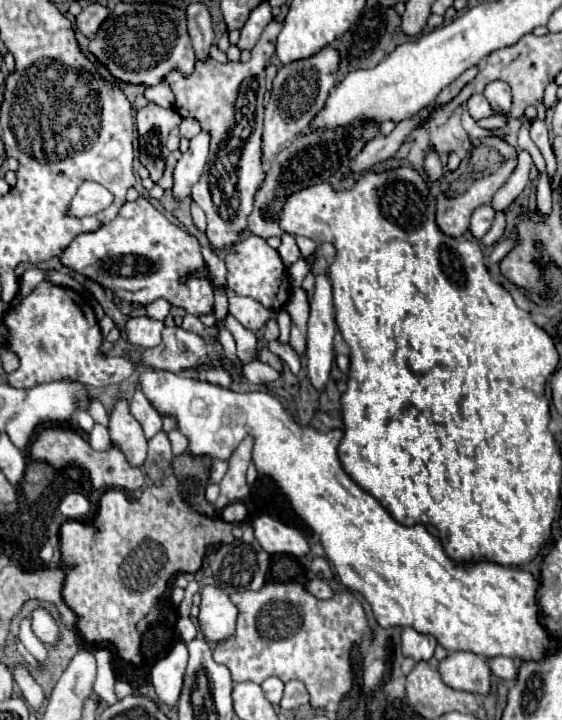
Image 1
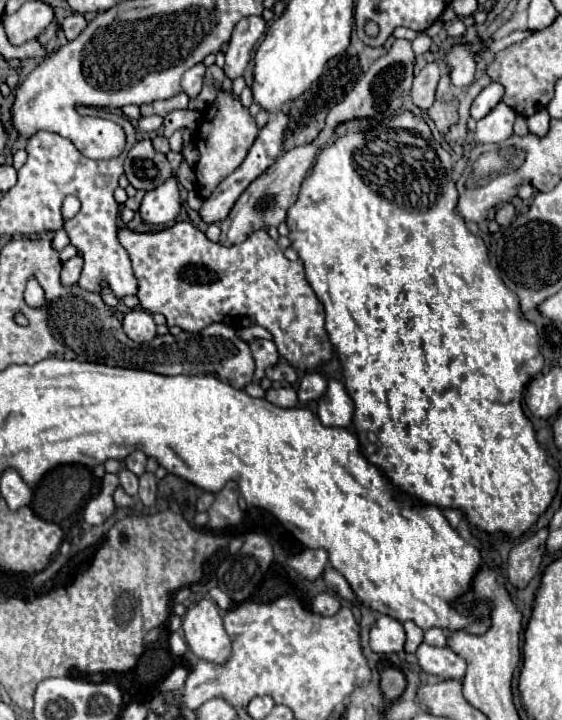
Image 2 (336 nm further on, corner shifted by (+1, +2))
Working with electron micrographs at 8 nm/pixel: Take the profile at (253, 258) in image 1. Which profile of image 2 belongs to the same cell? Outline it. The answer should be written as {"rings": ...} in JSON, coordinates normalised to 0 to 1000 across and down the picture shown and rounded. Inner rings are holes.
{"rings":[[[311,308],[283,322],[237,322],[215,317],[208,322],[215,342],[226,347],[237,381],[247,392],[244,414],[262,433],[283,433],[297,442],[297,453],[319,453],[333,461],[358,461],[379,447],[400,447],[407,453],[457,450],[486,464],[496,492],[528,514],[557,514],[589,497],[589,475],[578,458],[578,431],[543,386],[539,364],[518,364],[504,356],[493,336],[472,322],[450,322],[436,336],[397,342],[368,333],[368,328],[340,308]]]}

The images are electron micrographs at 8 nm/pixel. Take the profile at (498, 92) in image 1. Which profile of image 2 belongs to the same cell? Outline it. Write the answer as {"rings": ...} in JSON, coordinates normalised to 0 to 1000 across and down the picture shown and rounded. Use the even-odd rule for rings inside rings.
{"rings":[[[888,142],[863,164],[849,169],[845,181],[845,194],[856,200],[884,200],[902,194],[913,186],[913,169],[916,169],[916,156]]]}

